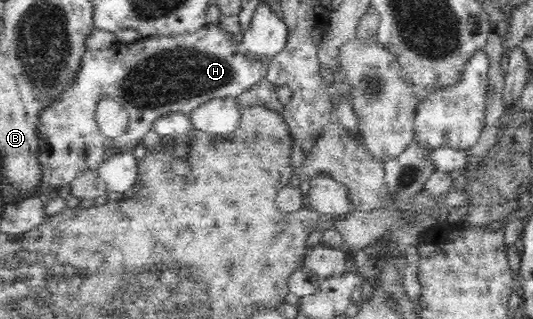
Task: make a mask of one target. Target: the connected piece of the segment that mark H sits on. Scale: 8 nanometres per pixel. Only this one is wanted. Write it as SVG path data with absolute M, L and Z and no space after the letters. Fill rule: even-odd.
M205 16L202 26L180 34L154 34L142 36L130 43L114 41L107 47L88 49L82 59L82 68L73 89L67 90L59 101L42 113L40 133L40 159L44 167L44 185L63 187L76 180L82 172L97 170L106 158L116 153L133 151L142 144L142 138L151 131L153 122L170 113L186 116L194 108L215 98L236 98L253 86L267 79L269 64L259 57L252 57L241 51L240 36L222 30L222 18L211 20ZM104 98L113 98L122 103L128 113L129 124L126 132L116 138L102 135L96 123L96 106Z

